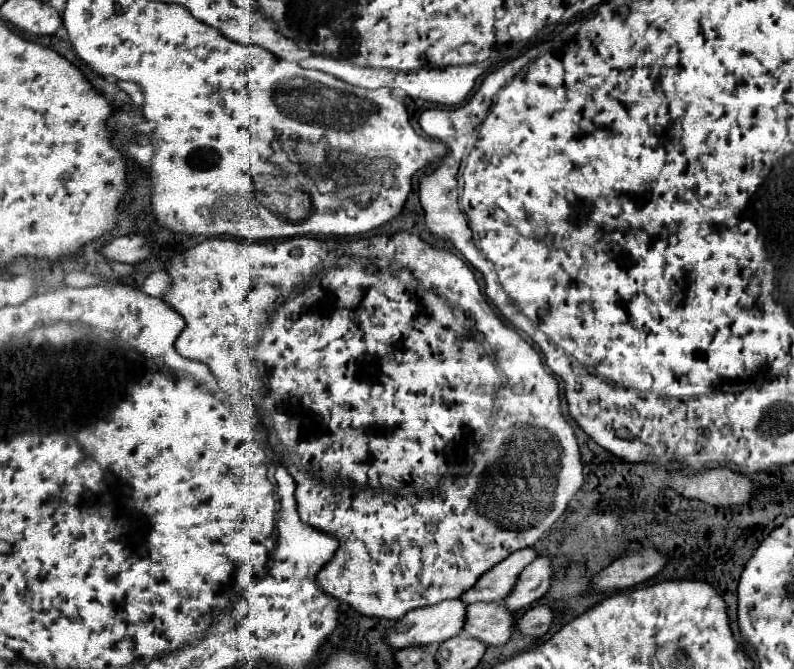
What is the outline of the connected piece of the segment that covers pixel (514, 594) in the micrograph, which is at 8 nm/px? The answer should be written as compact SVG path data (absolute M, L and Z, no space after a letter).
M537 558L533 560L517 578L517 584L513 586L511 594L507 598L503 598L503 604L507 606L507 610L517 612L521 608L531 606L533 602L537 602L549 588L551 584L551 560L549 558Z

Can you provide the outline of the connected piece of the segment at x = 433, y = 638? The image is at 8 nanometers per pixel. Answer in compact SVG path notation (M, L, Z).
M459 600L441 602L439 606L411 610L393 628L385 642L393 652L407 646L431 646L453 638L463 628L465 604Z

